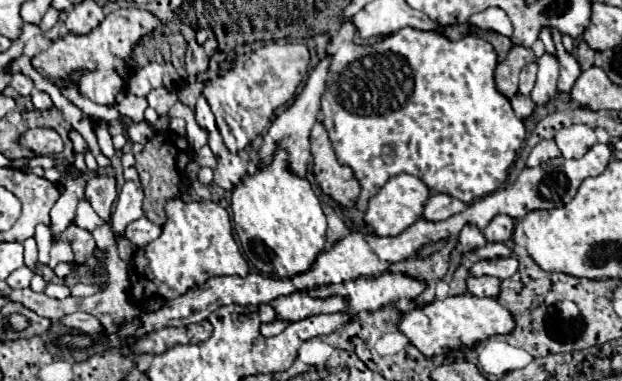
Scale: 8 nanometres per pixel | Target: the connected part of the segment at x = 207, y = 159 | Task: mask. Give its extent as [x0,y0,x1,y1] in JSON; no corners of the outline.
[194,146,216,168]

